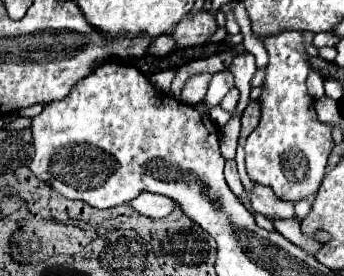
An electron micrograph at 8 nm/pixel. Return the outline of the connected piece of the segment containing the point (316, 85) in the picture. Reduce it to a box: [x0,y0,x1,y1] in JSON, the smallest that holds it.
[307,72,325,100]

